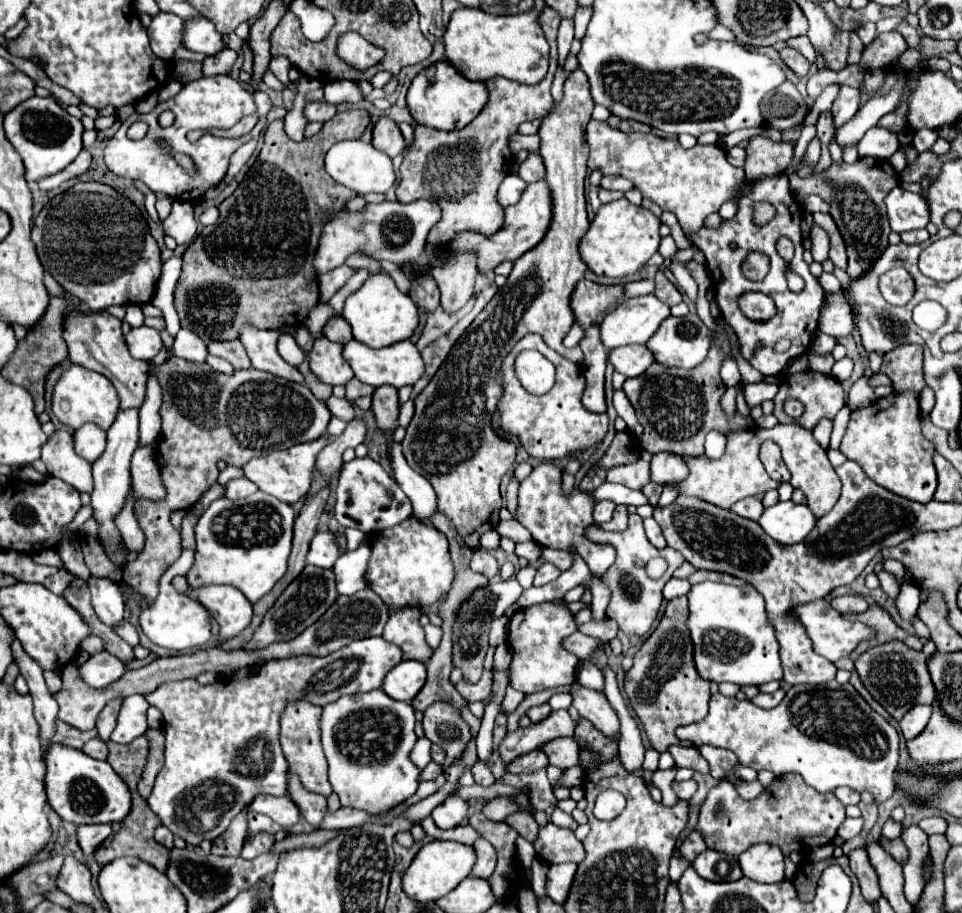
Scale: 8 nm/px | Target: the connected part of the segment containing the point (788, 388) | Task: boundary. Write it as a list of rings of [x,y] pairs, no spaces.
[[[812,370],[798,372],[798,374],[792,374],[792,376],[788,376],[788,378],[784,378],[784,380],[780,382],[780,390],[778,390],[776,398],[774,398],[774,416],[776,416],[778,422],[782,422],[782,424],[794,422],[794,420],[792,420],[790,416],[786,416],[784,410],[782,410],[784,400],[790,398],[790,396],[792,396],[792,398],[798,398],[798,400],[806,406],[804,414],[796,420],[796,422],[798,422],[802,428],[806,428],[806,430],[814,430],[814,426],[816,426],[822,418],[832,420],[832,418],[838,414],[838,410],[846,404],[846,402],[844,402],[844,390],[842,390],[842,386],[840,386],[840,382],[838,382],[836,378],[826,376],[826,374],[818,374],[818,372],[812,372]]]

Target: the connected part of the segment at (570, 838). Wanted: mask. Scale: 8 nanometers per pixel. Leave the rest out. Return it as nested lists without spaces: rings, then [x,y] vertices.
[[[552,822],[540,828],[534,848],[536,848],[536,854],[548,864],[562,864],[562,862],[578,864],[586,856],[584,846],[574,836],[574,832],[554,826]]]

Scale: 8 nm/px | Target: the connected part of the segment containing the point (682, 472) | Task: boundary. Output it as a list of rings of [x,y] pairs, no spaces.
[[[660,452],[652,456],[650,462],[650,482],[656,484],[672,484],[678,480],[684,480],[688,472],[688,466],[684,464],[682,458],[668,454],[668,452]]]

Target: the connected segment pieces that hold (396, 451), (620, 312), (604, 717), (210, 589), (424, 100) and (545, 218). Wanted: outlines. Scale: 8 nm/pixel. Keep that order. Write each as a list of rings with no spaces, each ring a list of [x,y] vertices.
[[[398,442],[392,444],[390,454],[392,454],[392,470],[394,470],[394,476],[396,476],[396,482],[400,484],[400,488],[410,498],[410,502],[414,506],[414,516],[426,522],[436,512],[434,488],[430,486],[430,482],[426,478],[422,478],[420,474],[416,474],[408,466]]]
[[[654,294],[630,298],[604,318],[600,326],[602,344],[606,350],[628,344],[646,344],[668,316],[670,308]]]
[[[576,682],[570,686],[570,694],[572,694],[572,706],[578,710],[582,718],[590,720],[608,738],[620,734],[620,720],[602,692],[590,690]]]
[[[202,586],[188,588],[182,592],[190,598],[196,598],[210,612],[214,612],[216,622],[220,624],[218,640],[234,638],[240,634],[252,620],[252,604],[248,598],[234,586]]]
[[[438,60],[436,64],[424,68],[410,84],[406,96],[412,118],[418,124],[436,128],[436,130],[460,130],[470,120],[474,120],[488,102],[488,90],[482,82],[472,82],[462,78],[452,62]]]
[[[546,180],[534,182],[534,184],[526,186],[526,190],[522,192],[522,198],[520,198],[518,204],[506,208],[506,220],[504,220],[502,230],[498,230],[490,238],[486,238],[482,234],[462,232],[454,240],[454,250],[458,250],[458,252],[462,252],[462,250],[474,250],[478,254],[478,272],[480,274],[492,272],[500,262],[504,262],[504,260],[512,260],[514,262],[524,252],[532,250],[544,238],[544,234],[546,234],[546,230],[550,226],[550,218],[552,218],[550,188],[546,186]]]

